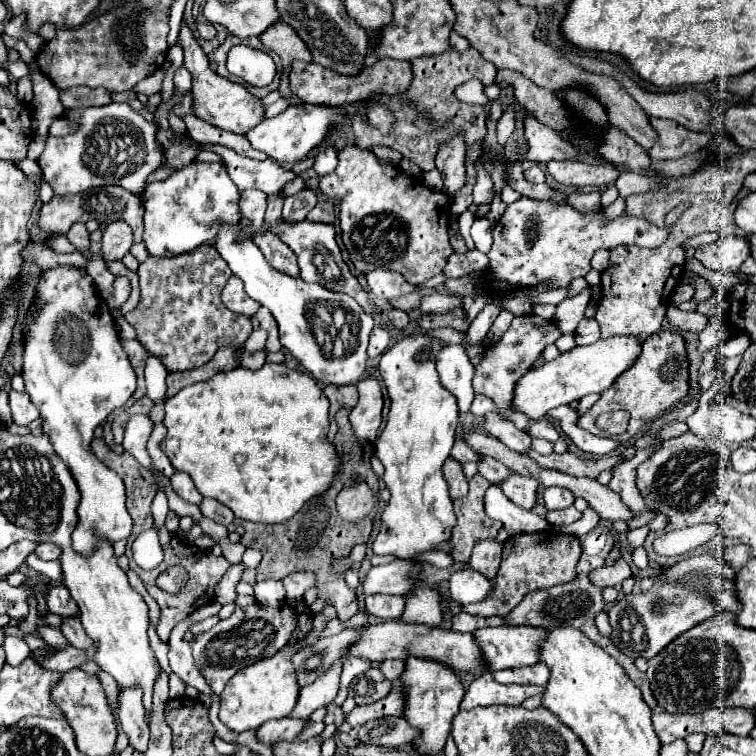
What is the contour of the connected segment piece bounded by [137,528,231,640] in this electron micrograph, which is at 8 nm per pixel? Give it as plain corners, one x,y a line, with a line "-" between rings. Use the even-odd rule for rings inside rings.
161,528
159,540
161,540
161,546
163,546
163,550
165,550
165,560
163,560
161,566
157,566
155,570
143,572
143,570
139,568
137,574
139,574
139,578
143,580
147,592
157,600
157,604
159,604
159,608
161,608
161,618
159,618
159,624
157,624
157,634
159,634
161,640
169,640
169,632
173,630
173,626
175,626
177,622
181,622
185,616
189,616
191,612
195,612
199,606
213,602
213,598
215,598
213,588
215,588
215,584
221,580
221,576
227,572
227,568
231,566
231,562
229,562
227,558
223,558
223,556
213,556
209,550
205,552
205,550
201,550
201,548
195,548
195,546
185,544
183,540
179,540
177,536
173,536
173,534
167,532
165,528
-
171,566
183,566
183,568
187,570
187,574
189,574
187,580
185,580
185,586
183,586
177,594
169,594
169,592
165,592
165,590
161,590
161,588
157,586
157,582
155,582
157,576
163,574
165,570
169,570

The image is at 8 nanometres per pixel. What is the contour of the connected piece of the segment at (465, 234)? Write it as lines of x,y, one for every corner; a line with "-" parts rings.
466,210
462,214
460,214
458,217
458,221
459,221
458,224
460,229
459,231
462,237
464,238
467,248
469,250
472,250
475,248
475,244
470,235
470,229
474,220
475,220
474,215
469,210

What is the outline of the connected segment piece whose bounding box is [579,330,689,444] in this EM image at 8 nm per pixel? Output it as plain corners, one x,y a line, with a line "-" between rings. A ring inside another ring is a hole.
665,330
659,334
649,336
643,342
643,352
637,358
637,364
633,364
631,370
623,372
623,376
619,376
619,380
615,380
615,384
611,388
607,388
607,392
601,394
601,398
587,410
587,414
579,420
579,428
589,430
591,434
603,436
601,430
595,426
595,418
603,412
613,412
613,410
625,410
629,412
631,420
629,420
629,428
625,434
621,436
613,436
613,440
617,442
629,442
635,436
639,436
653,418
661,416
665,410
671,410
675,404
679,404
681,400
685,400
687,396
687,352
685,352
685,342
677,332
-
681,358
681,364
679,364

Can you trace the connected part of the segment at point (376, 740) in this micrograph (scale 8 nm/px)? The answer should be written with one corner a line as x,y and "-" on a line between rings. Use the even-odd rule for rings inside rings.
403,716
369,720
359,728
359,740
363,744
379,744
379,746
391,746
391,748
413,744
417,736
419,736
419,730
411,728
411,724
403,720

